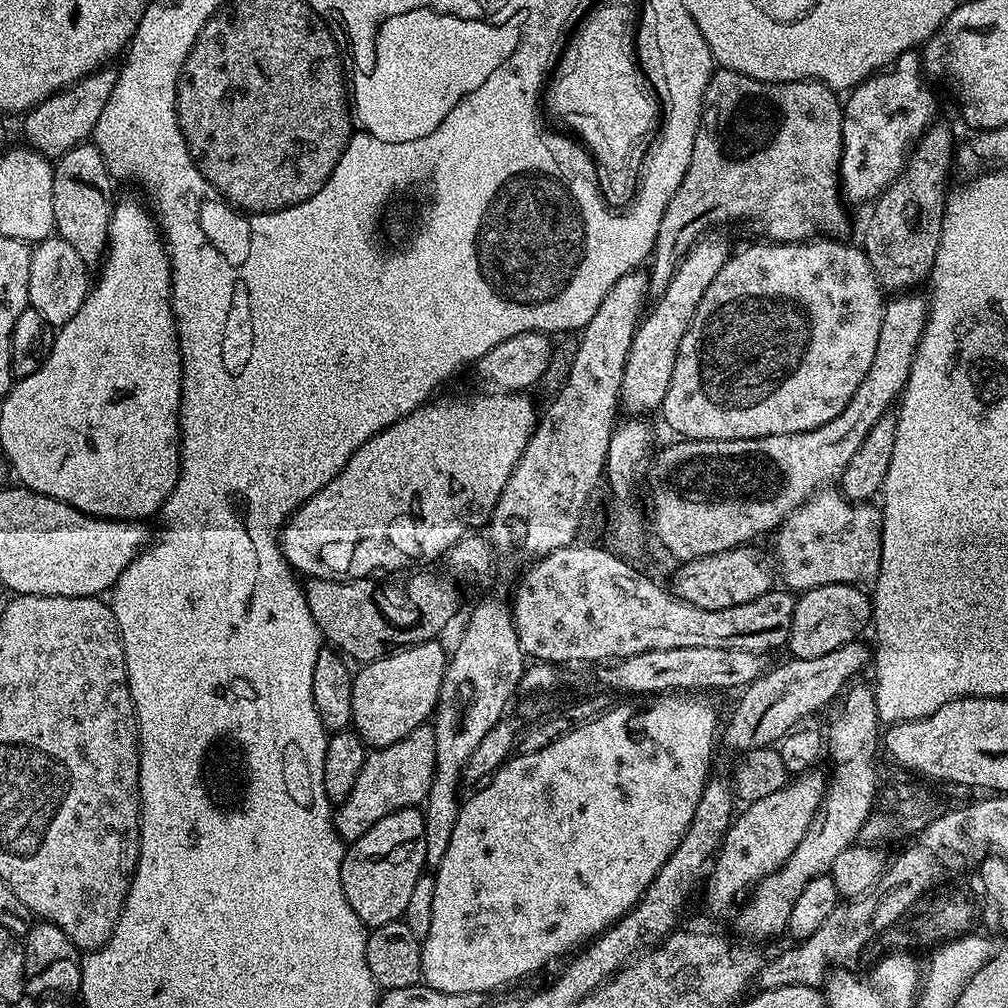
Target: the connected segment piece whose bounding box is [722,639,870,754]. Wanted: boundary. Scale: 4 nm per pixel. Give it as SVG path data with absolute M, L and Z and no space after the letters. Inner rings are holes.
M854 639L849 644L838 646L838 650L830 650L830 654L822 654L822 658L806 658L805 660L788 658L785 664L780 664L777 668L769 667L754 683L739 693L740 701L737 702L736 709L733 710L732 717L728 720L728 725L725 728L723 725L722 744L733 748L736 754L747 754L752 748L770 748L779 745L780 741L797 725L807 721L804 720L807 716L812 716L819 708L826 707L832 699L833 703L841 695L846 680L851 681L856 678L851 678L851 676L858 675L867 664L869 667L869 645L867 648L866 645L860 643L859 639Z

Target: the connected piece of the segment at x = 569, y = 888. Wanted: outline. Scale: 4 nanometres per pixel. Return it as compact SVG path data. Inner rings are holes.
M656 694L651 698L645 699L640 704L620 704L613 703L609 712L603 712L598 718L588 720L585 724L577 724L574 730L570 730L562 738L558 738L550 746L546 746L542 750L534 750L534 754L516 754L504 761L495 772L492 773L490 786L486 790L475 790L471 793L472 797L465 799L460 806L458 814L458 822L454 822L454 834L450 834L450 846L446 846L446 854L442 858L442 862L436 869L434 875L436 877L436 885L434 886L434 918L430 918L430 934L426 934L426 938L422 941L420 949L422 950L422 970L420 971L423 983L429 984L434 990L446 990L446 994L466 994L467 992L482 992L491 994L495 988L500 988L503 984L508 984L511 980L520 980L527 972L536 972L539 968L544 968L551 962L555 956L560 956L563 952L571 953L575 944L583 945L585 942L591 941L602 932L608 931L617 920L623 918L627 912L636 905L640 900L640 896L650 886L650 882L658 874L658 870L662 870L662 866L666 862L666 858L670 858L670 854L674 854L674 850L678 846L678 842L682 842L682 838L686 834L686 830L690 826L690 818L694 818L694 806L698 806L698 798L702 798L702 790L706 786L706 782L710 779L708 772L712 768L712 747L718 744L718 724L716 728L716 708L707 700L704 694Z

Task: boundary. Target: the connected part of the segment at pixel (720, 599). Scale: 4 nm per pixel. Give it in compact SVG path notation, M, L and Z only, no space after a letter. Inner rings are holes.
M752 546L731 548L718 554L703 556L679 565L676 577L672 580L671 591L675 599L684 600L702 610L726 610L742 602L754 602L762 594L773 591L774 572L768 564L752 549Z

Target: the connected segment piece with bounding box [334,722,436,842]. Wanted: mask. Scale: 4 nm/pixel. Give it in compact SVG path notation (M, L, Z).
M428 722L419 724L417 728L410 730L410 734L406 734L406 738L402 738L390 746L369 751L364 757L362 770L358 770L354 790L350 790L350 794L338 805L334 812L334 827L340 835L340 839L351 842L362 838L362 834L366 834L366 830L370 830L370 826L374 826L374 822L386 818L386 814L394 814L403 808L415 808L423 805L428 798L430 782L434 778L435 769L434 730L431 723Z

